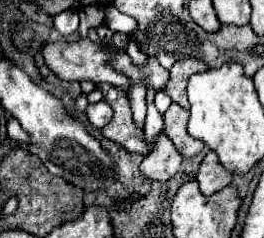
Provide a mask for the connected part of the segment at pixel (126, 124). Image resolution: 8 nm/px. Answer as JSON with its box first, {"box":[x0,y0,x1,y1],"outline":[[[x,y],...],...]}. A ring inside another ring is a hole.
{"box":[98,84,158,156],"outline":[[[98,84],[98,90],[104,92],[104,102],[108,102],[114,110],[114,118],[102,128],[102,134],[108,140],[124,146],[128,152],[148,156],[158,136],[154,137],[151,144],[146,142],[144,130],[136,126],[132,120],[132,108],[130,108],[128,94],[122,92],[122,88],[114,88],[112,84]]]}

